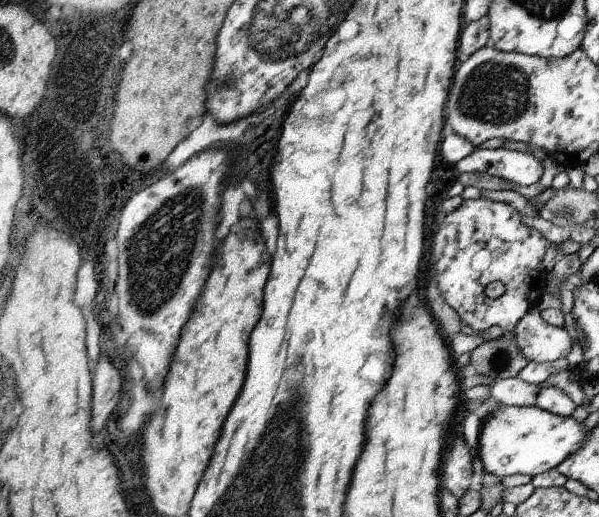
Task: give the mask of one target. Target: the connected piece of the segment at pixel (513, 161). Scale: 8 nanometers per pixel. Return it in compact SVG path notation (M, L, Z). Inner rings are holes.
M474 149L468 157L456 163L456 171L492 175L514 185L538 183L544 175L542 163L528 153L510 149Z

